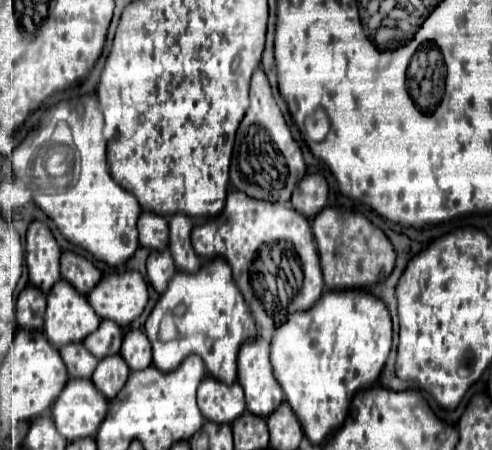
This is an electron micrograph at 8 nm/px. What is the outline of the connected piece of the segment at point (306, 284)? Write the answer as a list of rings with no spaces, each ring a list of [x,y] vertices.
[[[229,191],[227,205],[221,211],[219,219],[213,219],[201,227],[195,227],[195,231],[191,233],[191,243],[195,247],[195,253],[199,257],[209,257],[209,259],[223,255],[223,259],[227,259],[227,263],[233,269],[237,287],[241,291],[247,291],[247,295],[251,295],[249,267],[259,247],[263,243],[275,243],[275,241],[291,241],[303,269],[301,293],[289,305],[289,313],[307,311],[323,293],[323,275],[321,275],[319,255],[315,251],[315,239],[311,235],[309,219],[303,219],[303,215],[299,215],[297,211],[281,203],[255,203],[255,199],[247,199],[247,195],[243,195],[241,191]]]

